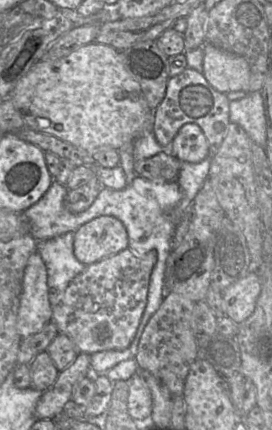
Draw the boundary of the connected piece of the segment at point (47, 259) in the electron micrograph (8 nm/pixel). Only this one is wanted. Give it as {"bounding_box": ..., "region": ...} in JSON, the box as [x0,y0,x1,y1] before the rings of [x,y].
{"bounding_box":[37,231,86,307],"region":[[[72,231],[37,242],[37,251],[47,268],[49,300],[52,307],[63,297],[70,282],[86,268],[74,255],[73,242]]]}

